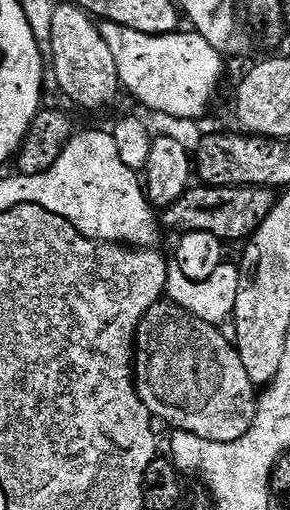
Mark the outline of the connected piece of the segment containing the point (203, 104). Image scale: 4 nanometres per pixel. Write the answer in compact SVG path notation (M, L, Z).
M107 21L99 24L102 41L106 41L110 54L114 57L114 65L118 65L120 86L129 91L138 102L160 115L169 115L172 119L200 119L208 111L216 90L220 87L220 78L224 75L224 55L206 41L206 37L197 35L191 29L173 30L171 33L138 33L129 27Z

